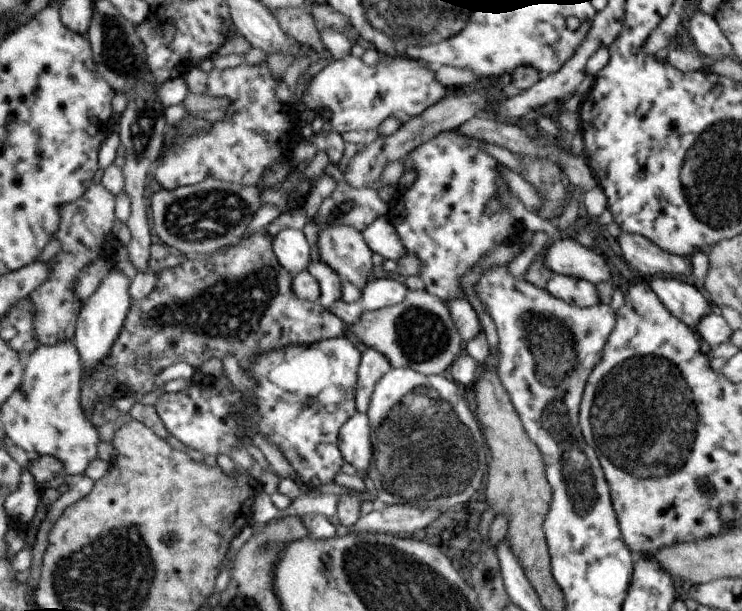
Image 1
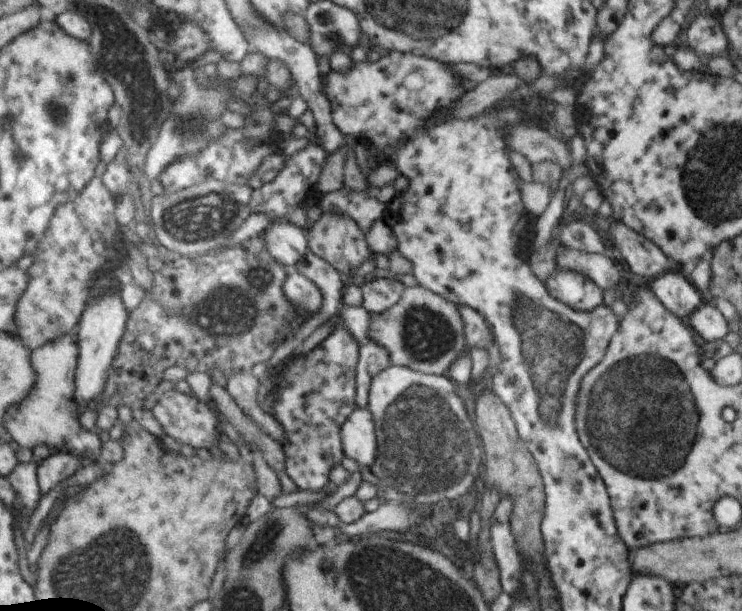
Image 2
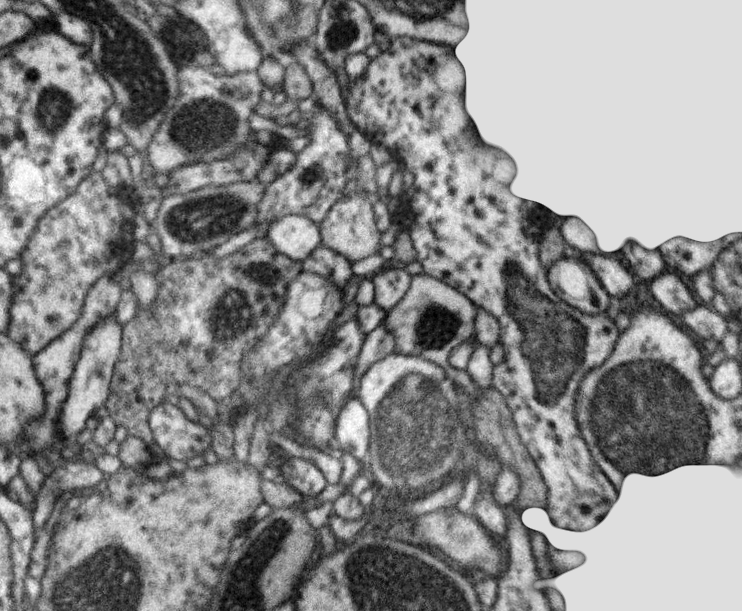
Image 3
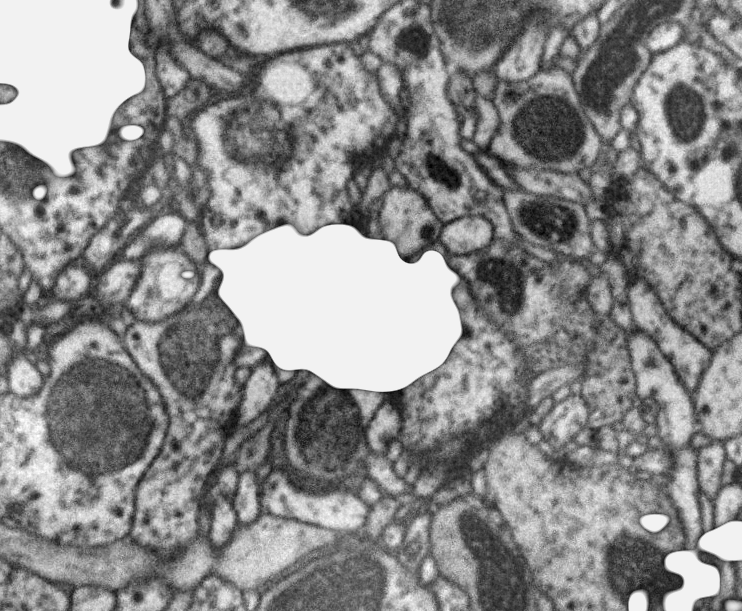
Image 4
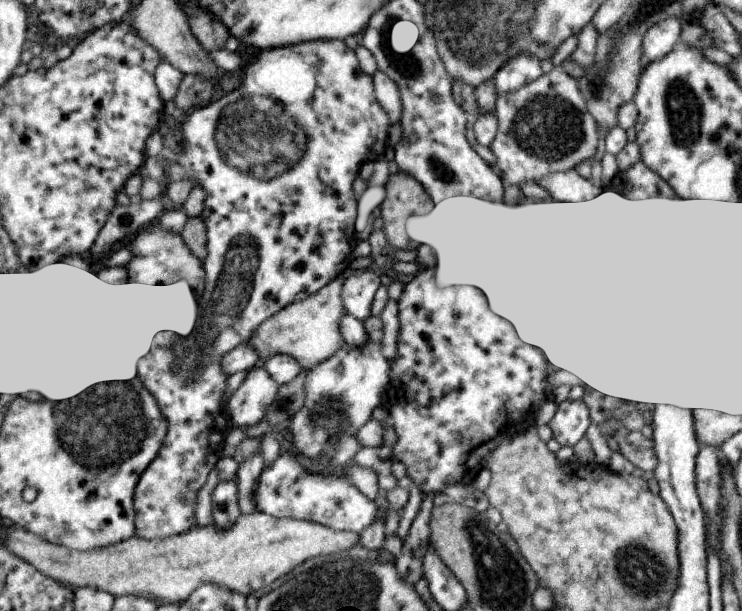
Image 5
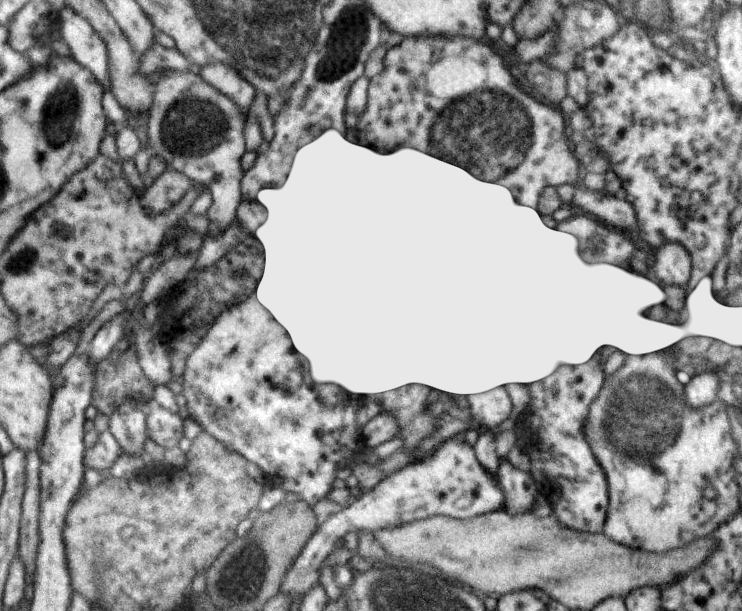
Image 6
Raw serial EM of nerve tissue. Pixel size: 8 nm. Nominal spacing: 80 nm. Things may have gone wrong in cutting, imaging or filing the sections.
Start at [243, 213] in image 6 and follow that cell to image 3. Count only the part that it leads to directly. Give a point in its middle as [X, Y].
[296, 237]

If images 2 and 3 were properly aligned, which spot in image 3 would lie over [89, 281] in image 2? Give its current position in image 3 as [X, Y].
[89, 282]

